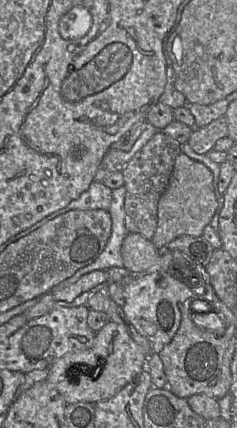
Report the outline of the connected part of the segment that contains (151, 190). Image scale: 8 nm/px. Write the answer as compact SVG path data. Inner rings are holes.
M156 131L121 171L126 188L125 227L129 233L138 233L149 240L153 238L157 227L158 202L169 183L174 161L180 153L179 142L163 131Z

